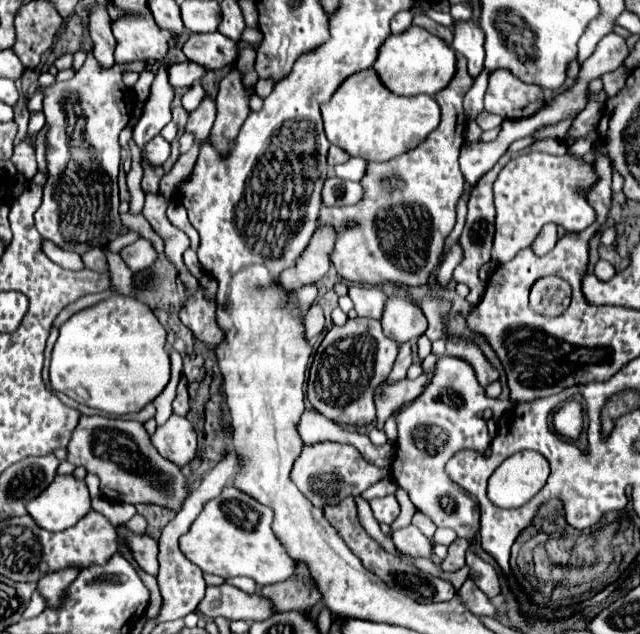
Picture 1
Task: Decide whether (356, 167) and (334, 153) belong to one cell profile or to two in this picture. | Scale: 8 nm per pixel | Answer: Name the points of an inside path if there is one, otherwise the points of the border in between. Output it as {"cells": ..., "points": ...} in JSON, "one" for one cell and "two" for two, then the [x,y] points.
{"cells":"two","points":[[330,171],[335,166],[345,164],[345,162],[348,162],[350,157]]}

